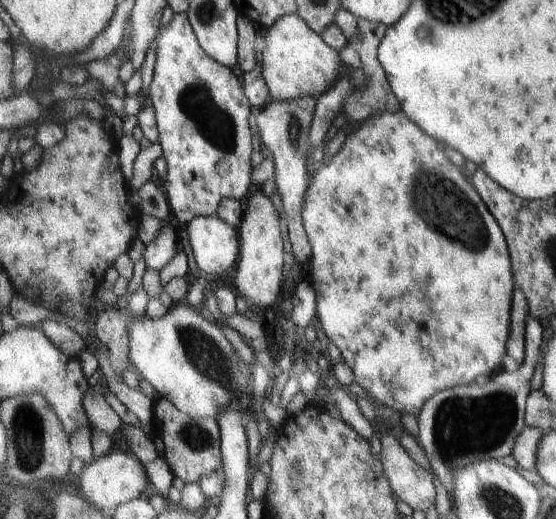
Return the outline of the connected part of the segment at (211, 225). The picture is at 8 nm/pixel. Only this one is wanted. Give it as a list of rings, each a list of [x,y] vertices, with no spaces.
[[[200,216],[187,225],[197,264],[203,273],[223,277],[242,253],[240,233],[219,216]]]

